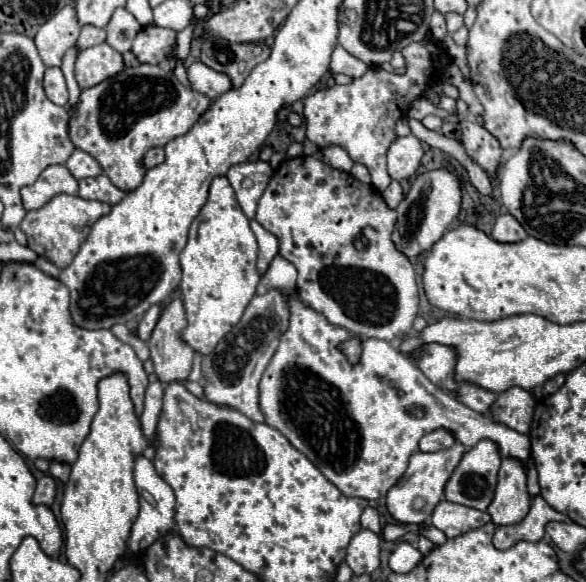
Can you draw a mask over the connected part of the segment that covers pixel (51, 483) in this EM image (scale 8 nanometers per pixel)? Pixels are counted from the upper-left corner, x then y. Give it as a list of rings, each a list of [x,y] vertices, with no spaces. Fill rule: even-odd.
[[[43,475],[39,481],[37,481],[37,489],[35,489],[35,495],[33,495],[33,503],[39,505],[51,505],[53,499],[55,499],[55,493],[57,493],[57,483],[51,475]]]

